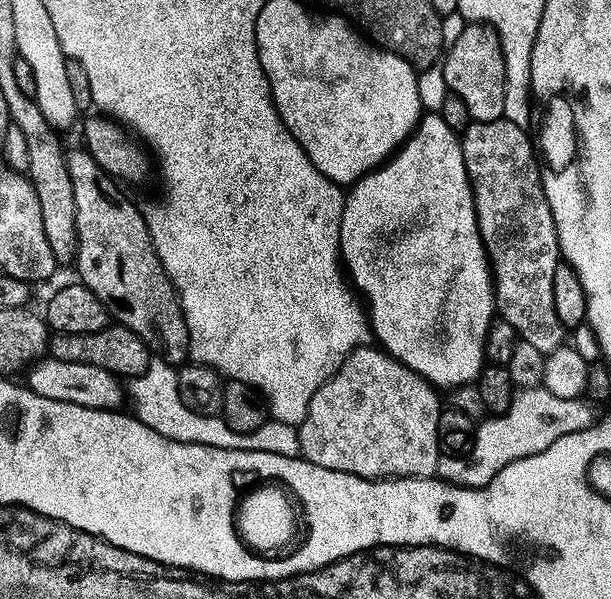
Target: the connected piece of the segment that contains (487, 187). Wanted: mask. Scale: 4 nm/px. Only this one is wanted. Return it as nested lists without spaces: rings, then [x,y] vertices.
[[[503,118],[494,122],[473,122],[460,136],[460,145],[472,187],[478,230],[492,269],[496,312],[499,319],[514,326],[520,340],[530,342],[535,349],[547,354],[566,344],[565,326],[558,322],[558,314],[554,311],[554,270],[562,263],[562,257],[560,243],[552,226],[550,206],[546,202],[538,152],[533,141],[532,144],[528,141],[528,134],[525,129]]]

